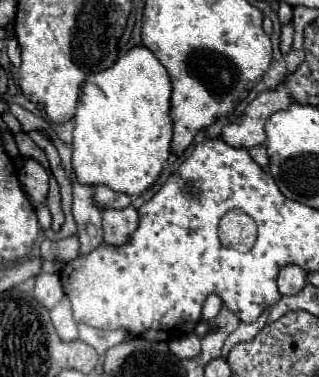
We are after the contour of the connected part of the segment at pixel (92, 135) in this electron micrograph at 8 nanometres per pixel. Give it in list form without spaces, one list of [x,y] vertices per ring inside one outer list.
[[[133,47],[111,69],[89,75],[73,117],[73,173],[81,185],[107,185],[129,197],[149,189],[171,147],[171,81],[165,67],[145,47]]]

